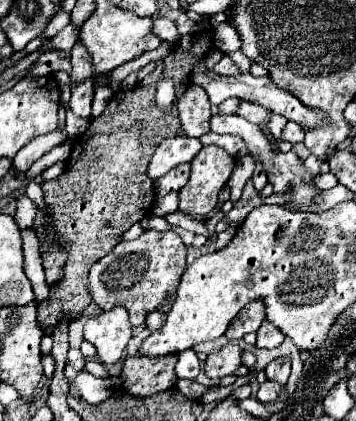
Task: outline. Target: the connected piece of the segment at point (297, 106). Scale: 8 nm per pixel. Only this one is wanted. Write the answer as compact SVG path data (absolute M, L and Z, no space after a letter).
M201 58L199 62L193 64L193 70L191 70L191 82L205 88L205 92L209 94L209 100L211 104L221 104L223 100L227 98L241 98L241 100L247 100L247 102L255 102L263 108L267 108L269 112L273 114L279 114L287 120L293 120L297 122L303 130L311 130L313 126L317 126L317 122L323 118L323 114L319 110L309 110L307 106L303 106L293 94L289 94L287 90L281 90L269 76L263 76L263 78L255 78L251 74L239 74L239 76L221 76L221 74L215 74L213 70L207 68L205 64L205 58Z

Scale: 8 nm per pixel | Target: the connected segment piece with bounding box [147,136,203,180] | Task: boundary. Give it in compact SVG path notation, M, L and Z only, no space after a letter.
M173 136L173 138L165 138L159 148L155 150L151 164L149 164L149 172L147 176L151 180L161 178L163 174L167 174L173 166L191 162L199 150L201 150L201 142L197 138L189 138L189 136Z

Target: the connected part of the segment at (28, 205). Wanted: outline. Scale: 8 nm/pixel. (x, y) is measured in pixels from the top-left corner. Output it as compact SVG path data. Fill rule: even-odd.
M21 196L17 198L17 214L15 214L15 220L17 224L25 230L31 230L33 224L35 224L35 218L37 218L37 206L33 204L33 200L29 200L27 196Z

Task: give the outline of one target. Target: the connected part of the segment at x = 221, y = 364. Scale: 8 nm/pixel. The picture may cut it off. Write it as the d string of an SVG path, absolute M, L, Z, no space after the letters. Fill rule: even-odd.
M227 344L217 352L211 352L205 360L205 374L209 378L223 378L233 374L241 366L241 348L237 344Z

